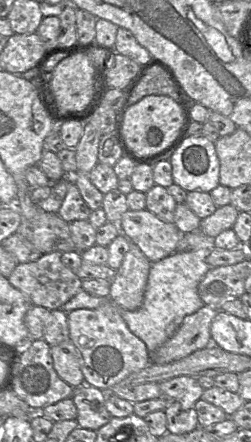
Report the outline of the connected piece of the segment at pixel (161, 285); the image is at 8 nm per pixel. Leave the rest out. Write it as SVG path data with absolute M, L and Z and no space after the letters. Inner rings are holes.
M203 246L191 251L174 252L151 263L141 307L135 311L119 308L129 330L146 344L150 362L151 354L175 334L184 318L204 306L198 294L198 286L205 274L213 268L206 262L213 248Z

